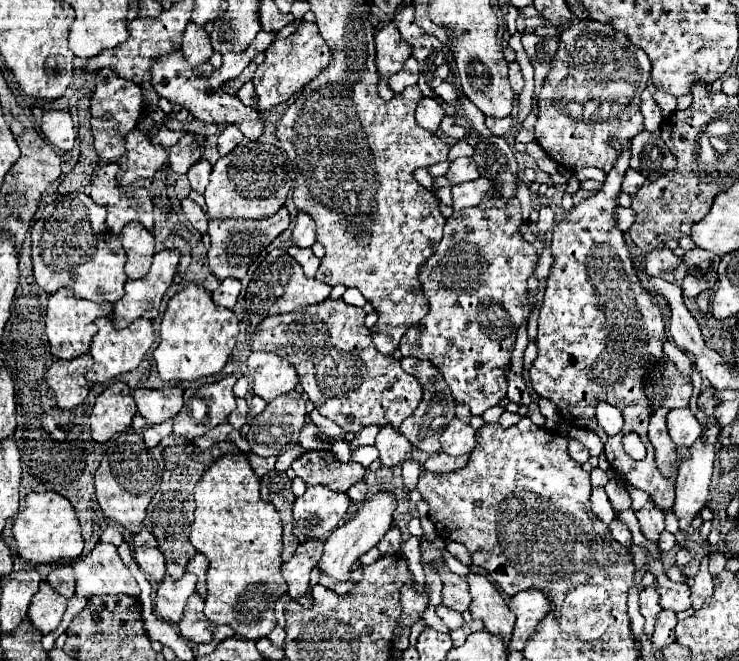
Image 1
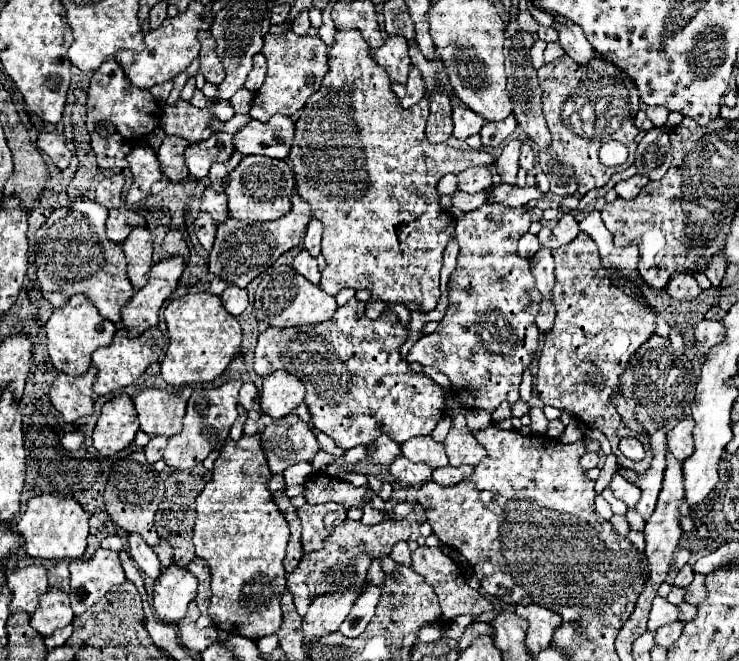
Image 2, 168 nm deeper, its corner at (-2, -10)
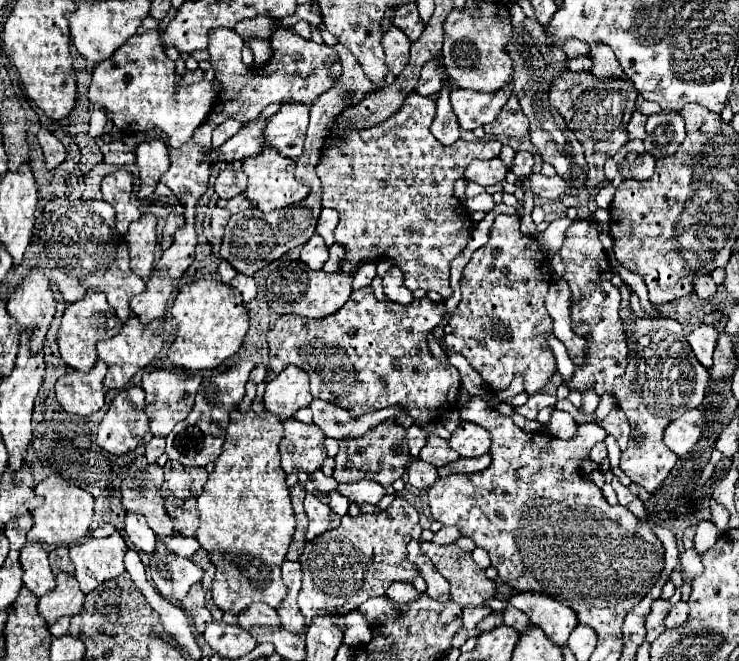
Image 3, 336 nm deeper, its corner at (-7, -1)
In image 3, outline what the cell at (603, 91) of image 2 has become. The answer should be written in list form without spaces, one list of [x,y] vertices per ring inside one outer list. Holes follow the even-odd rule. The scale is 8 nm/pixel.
[[[562,71],[550,87],[550,103],[564,117],[570,131],[584,147],[588,161],[588,187],[604,183],[604,161],[614,157],[628,143],[628,123],[634,113],[638,91],[628,79],[598,79],[590,71]]]

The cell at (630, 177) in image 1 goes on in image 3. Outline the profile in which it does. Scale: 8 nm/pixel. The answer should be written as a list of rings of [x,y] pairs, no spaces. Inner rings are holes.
[[[638,155],[638,159],[632,163],[632,167],[628,167],[622,175],[628,179],[646,181],[654,173],[654,165],[656,165],[656,159],[652,155]]]

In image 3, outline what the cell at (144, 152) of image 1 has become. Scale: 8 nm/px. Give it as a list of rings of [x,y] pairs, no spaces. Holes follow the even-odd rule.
[[[148,141],[136,147],[136,165],[140,171],[140,191],[138,197],[148,197],[154,193],[154,185],[168,171],[168,147],[164,141]]]

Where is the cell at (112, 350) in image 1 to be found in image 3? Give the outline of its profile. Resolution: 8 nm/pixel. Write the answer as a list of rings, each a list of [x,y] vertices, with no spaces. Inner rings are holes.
[[[130,317],[118,335],[104,339],[104,341],[98,341],[98,345],[96,345],[98,359],[102,359],[108,365],[108,373],[106,373],[102,383],[108,389],[122,389],[140,369],[150,365],[150,361],[158,355],[158,351],[170,339],[170,335],[172,335],[172,325],[166,319],[142,325],[136,317]]]

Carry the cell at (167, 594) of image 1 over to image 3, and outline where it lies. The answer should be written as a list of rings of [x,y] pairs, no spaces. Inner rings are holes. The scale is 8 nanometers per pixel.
[[[158,543],[154,557],[150,557],[150,571],[156,591],[168,601],[182,601],[190,587],[204,575],[202,567],[166,551],[162,543]]]

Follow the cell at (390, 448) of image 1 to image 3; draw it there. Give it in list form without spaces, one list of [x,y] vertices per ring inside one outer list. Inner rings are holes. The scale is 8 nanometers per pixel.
[[[412,459],[408,467],[408,481],[416,489],[426,489],[438,479],[438,471],[434,465],[422,461],[422,459]]]

